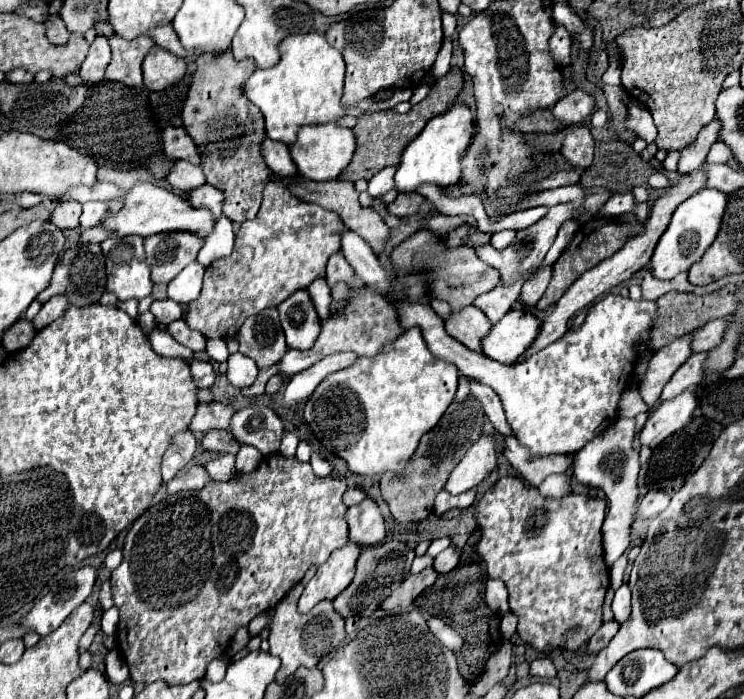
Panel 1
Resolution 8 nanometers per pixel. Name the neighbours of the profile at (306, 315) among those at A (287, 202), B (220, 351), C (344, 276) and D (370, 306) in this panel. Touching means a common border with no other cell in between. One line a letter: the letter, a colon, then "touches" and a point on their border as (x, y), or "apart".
A: touches (290, 296)
B: apart
C: apart
D: touches (311, 346)

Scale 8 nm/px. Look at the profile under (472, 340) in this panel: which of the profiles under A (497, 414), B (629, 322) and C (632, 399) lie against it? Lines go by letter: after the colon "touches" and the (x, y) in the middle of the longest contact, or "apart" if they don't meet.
A: apart
B: touches (458, 340)
C: apart

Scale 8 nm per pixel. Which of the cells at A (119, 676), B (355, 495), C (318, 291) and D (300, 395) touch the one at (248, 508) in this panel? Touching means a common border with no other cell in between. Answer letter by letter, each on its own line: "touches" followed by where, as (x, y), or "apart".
A: touches (125, 663)
B: touches (342, 498)
C: apart
D: apart

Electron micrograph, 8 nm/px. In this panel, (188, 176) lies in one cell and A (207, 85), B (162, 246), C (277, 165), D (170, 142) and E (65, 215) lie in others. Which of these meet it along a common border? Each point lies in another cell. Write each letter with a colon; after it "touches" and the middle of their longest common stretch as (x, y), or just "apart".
A: touches (204, 174)
B: apart
C: apart
D: touches (188, 162)
E: apart

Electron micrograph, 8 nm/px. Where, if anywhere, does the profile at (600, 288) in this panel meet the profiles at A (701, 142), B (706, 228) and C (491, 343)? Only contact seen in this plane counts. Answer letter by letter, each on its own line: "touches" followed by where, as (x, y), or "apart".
A: touches (690, 172)
B: touches (669, 222)
C: touches (531, 342)

